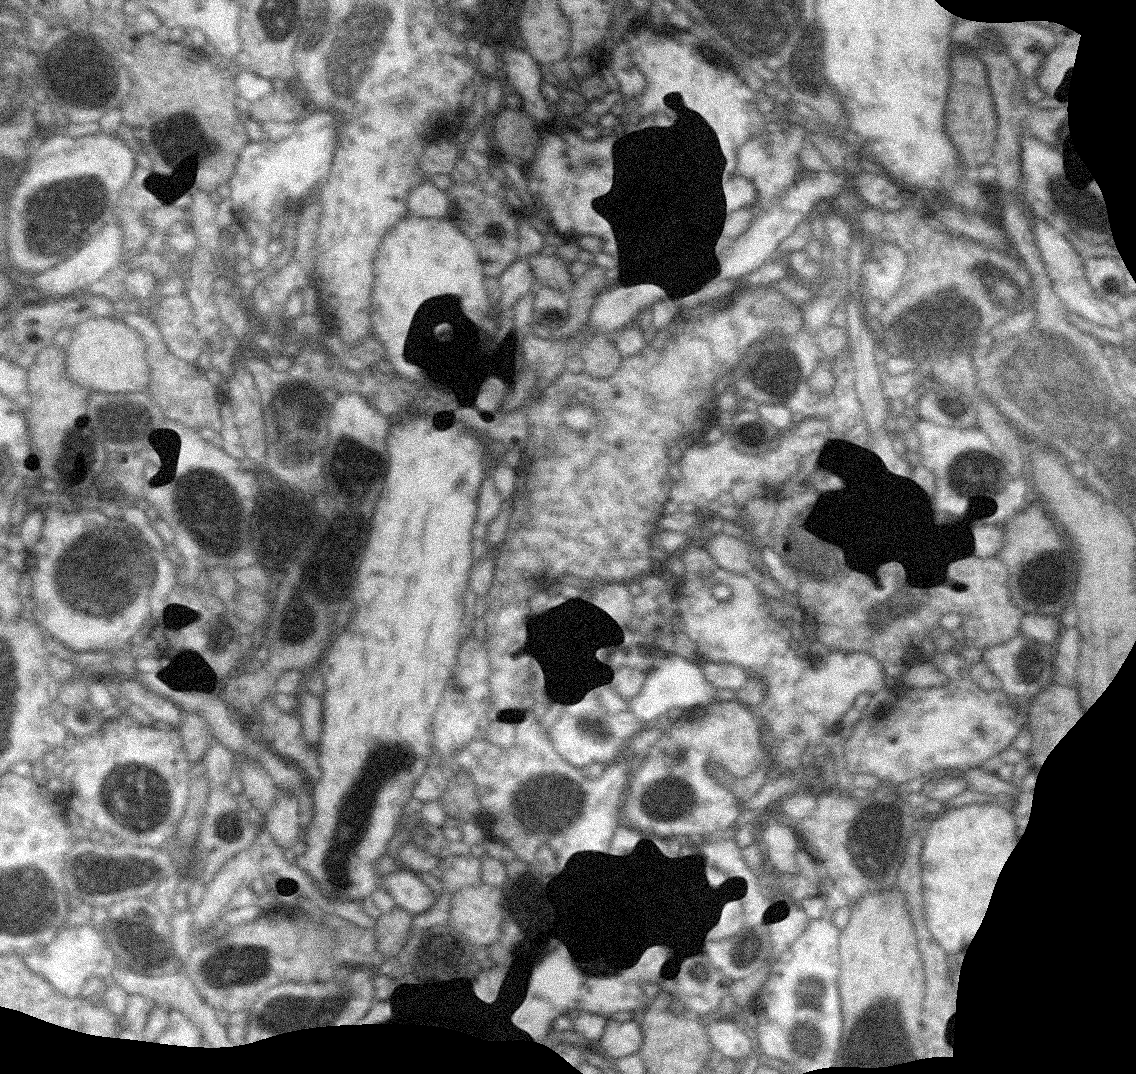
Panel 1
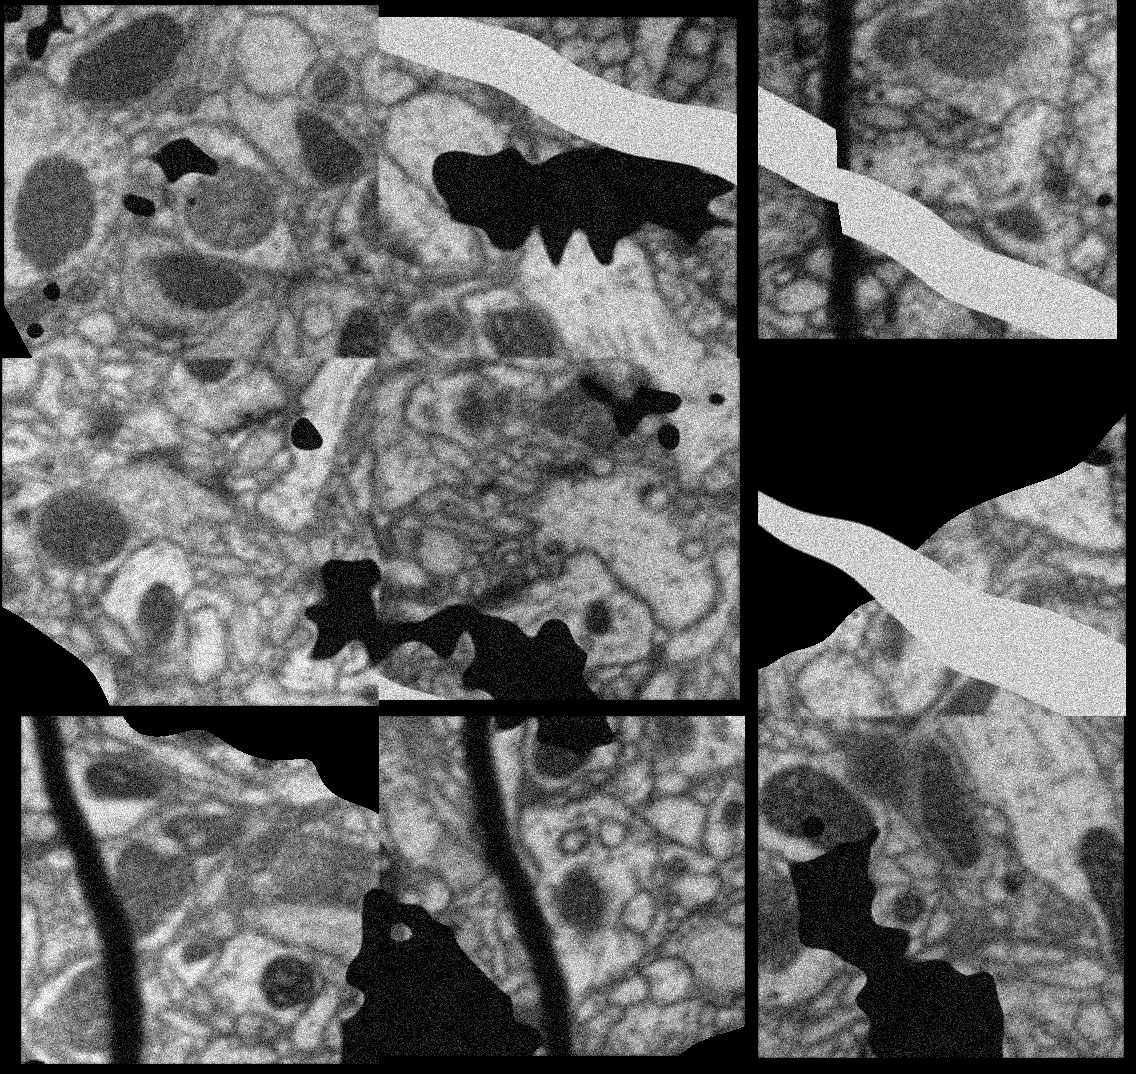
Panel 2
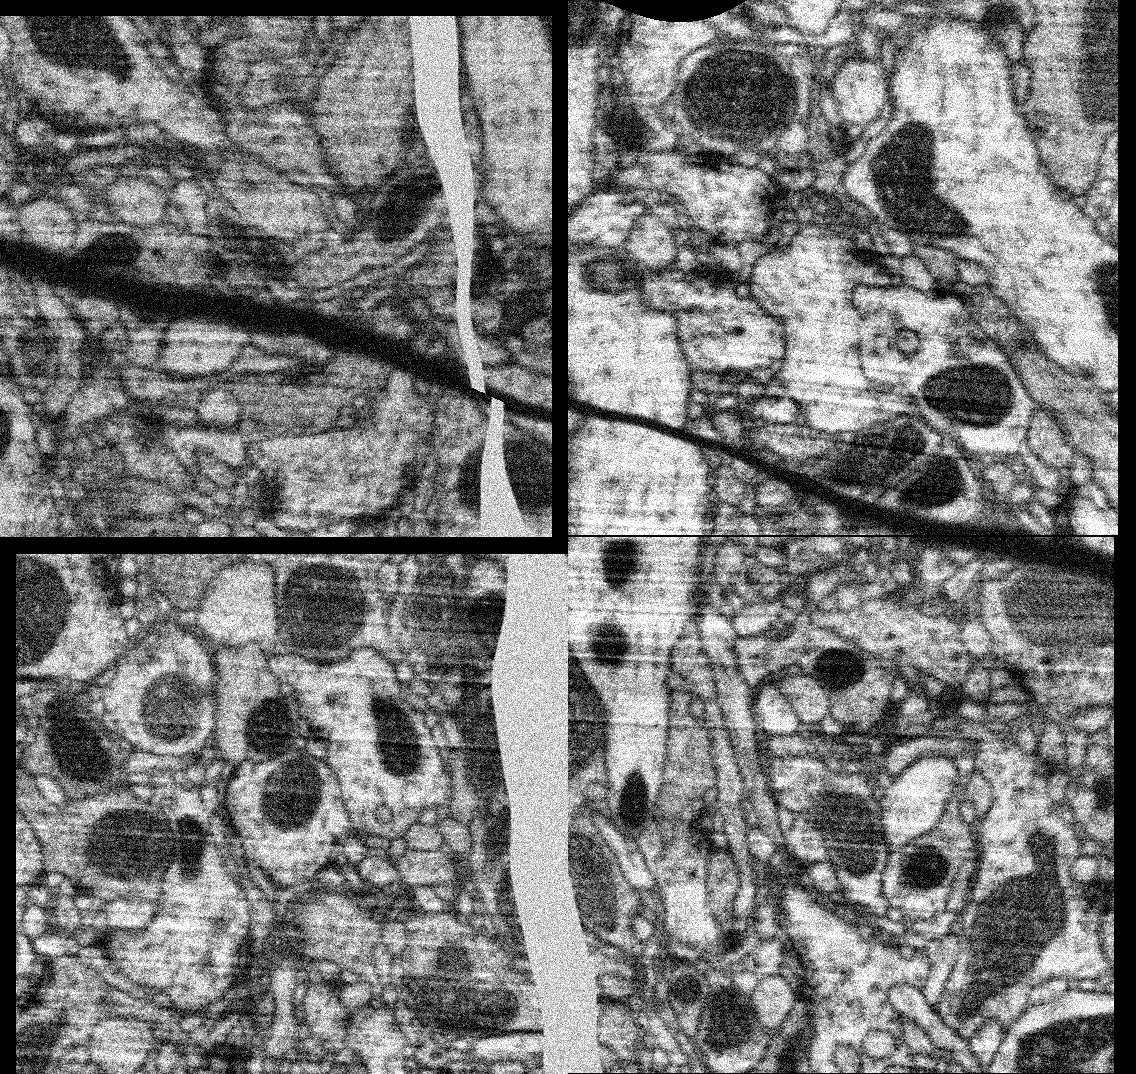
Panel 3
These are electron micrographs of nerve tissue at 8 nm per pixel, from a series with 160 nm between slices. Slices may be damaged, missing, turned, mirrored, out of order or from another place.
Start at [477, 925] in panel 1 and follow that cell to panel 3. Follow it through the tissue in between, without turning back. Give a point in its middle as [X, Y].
[774, 999]

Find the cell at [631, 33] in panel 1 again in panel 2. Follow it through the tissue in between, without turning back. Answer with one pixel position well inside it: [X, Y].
[606, 514]

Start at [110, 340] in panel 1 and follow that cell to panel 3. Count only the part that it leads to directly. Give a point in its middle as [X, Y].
[241, 605]

